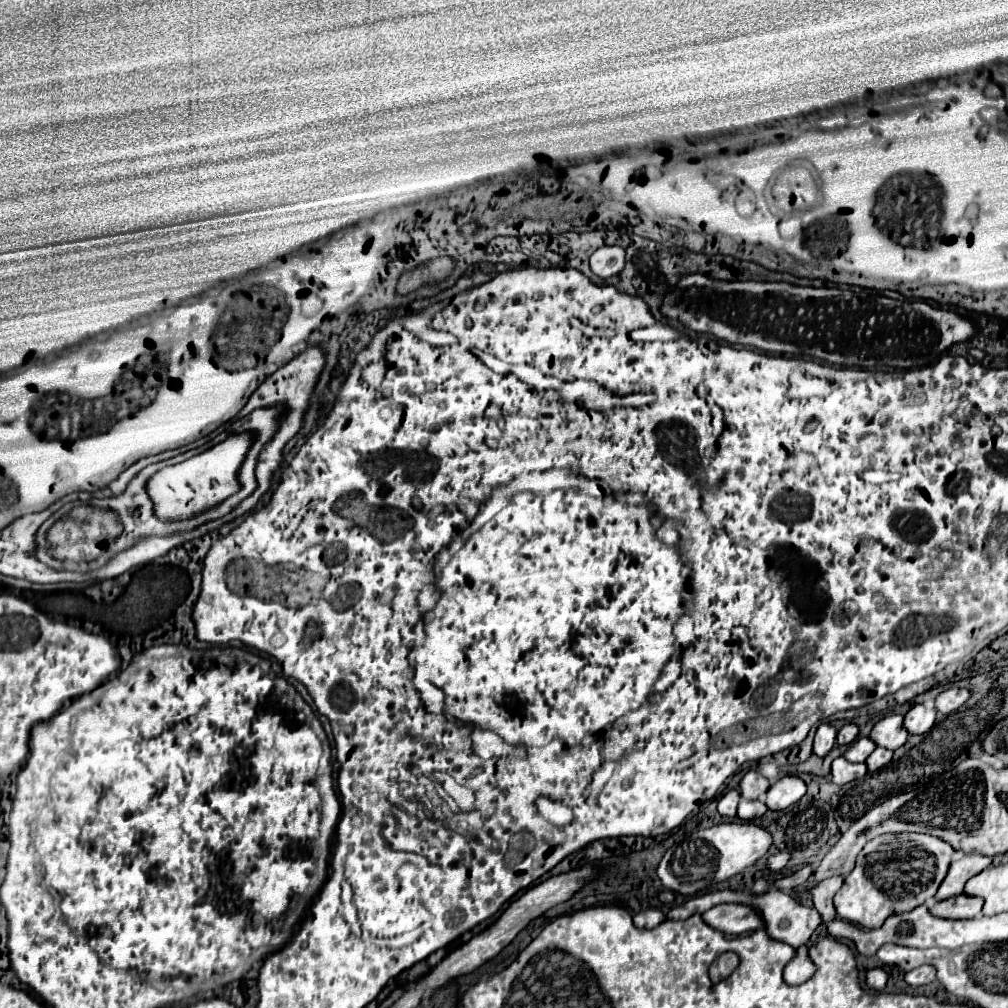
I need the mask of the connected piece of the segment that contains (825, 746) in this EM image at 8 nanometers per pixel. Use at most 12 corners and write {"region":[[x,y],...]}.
{"region":[[822,723],[814,735],[814,753],[824,757],[832,749],[836,729]]}

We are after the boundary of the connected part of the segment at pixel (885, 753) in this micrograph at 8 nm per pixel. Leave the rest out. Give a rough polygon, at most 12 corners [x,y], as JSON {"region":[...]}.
{"region":[[876,747],[866,759],[868,771],[890,763],[892,751]]}

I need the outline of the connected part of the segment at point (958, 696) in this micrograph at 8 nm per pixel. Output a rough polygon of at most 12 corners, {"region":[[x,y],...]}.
{"region":[[946,689],[936,697],[936,711],[948,715],[970,697],[968,689]]}

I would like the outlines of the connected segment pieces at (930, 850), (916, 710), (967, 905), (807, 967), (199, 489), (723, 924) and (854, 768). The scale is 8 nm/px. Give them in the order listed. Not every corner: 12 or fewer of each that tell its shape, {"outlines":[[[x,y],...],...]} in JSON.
{"outlines":[[[878,835],[834,897],[838,917],[878,929],[932,899],[952,845]],[[914,705],[904,715],[910,735],[924,735],[936,721],[936,711]],[[956,895],[938,901],[930,913],[940,919],[974,919],[982,899]],[[803,945],[784,967],[784,981],[800,985],[816,973]],[[252,433],[146,483],[160,521],[192,519],[240,491]],[[716,905],[702,915],[712,929],[726,935],[764,927],[748,905]],[[832,763],[832,783],[846,785],[866,775],[864,763]]]}

